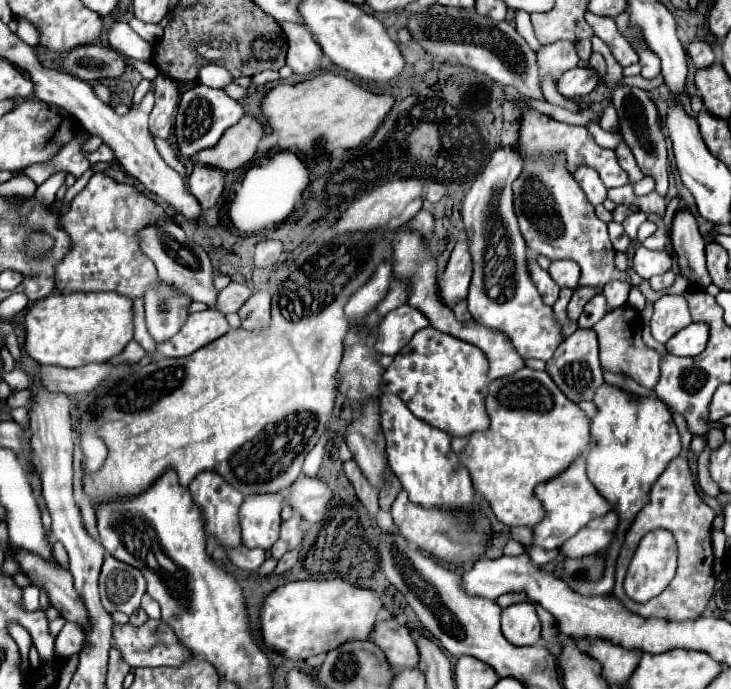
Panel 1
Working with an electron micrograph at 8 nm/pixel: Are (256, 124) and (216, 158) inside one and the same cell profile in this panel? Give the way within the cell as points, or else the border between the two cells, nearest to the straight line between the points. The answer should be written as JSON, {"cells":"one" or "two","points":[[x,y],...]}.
{"cells":"one","points":[[237,143]]}

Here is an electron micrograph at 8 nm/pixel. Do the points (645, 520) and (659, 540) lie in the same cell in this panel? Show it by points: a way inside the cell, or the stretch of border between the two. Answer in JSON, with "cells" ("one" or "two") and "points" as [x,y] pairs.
{"cells":"two","points":[[629,566],[639,547],[640,541],[647,534],[651,534],[655,530],[668,530],[676,542],[677,572],[675,572],[674,577]]}

